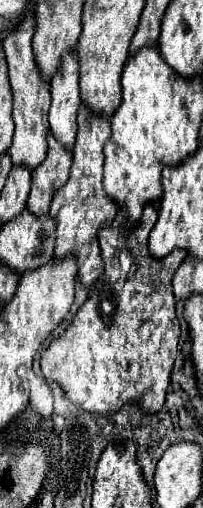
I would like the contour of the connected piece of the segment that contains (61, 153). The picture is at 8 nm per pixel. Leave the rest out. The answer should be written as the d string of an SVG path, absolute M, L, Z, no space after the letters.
M51 131L47 135L47 157L37 171L33 171L33 183L31 193L27 199L27 209L35 215L43 215L49 211L49 203L53 199L53 193L65 183L71 169L71 157L73 153L57 141Z

